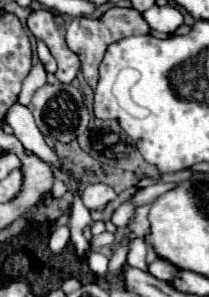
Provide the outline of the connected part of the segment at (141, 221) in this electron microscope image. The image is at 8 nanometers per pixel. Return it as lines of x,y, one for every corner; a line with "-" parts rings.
149,205
139,207
139,209
137,209
137,217
135,217
135,221
129,225
129,229
135,231
139,237
143,237
143,235
147,233
147,209
149,209

